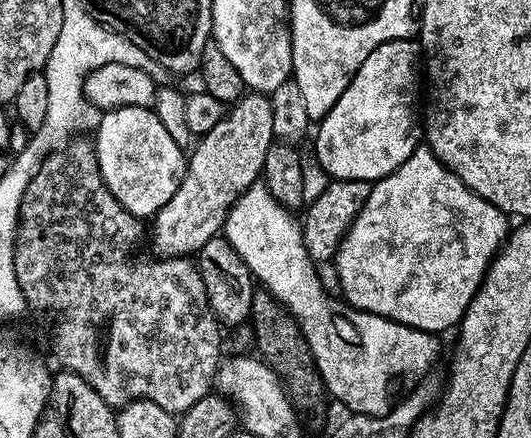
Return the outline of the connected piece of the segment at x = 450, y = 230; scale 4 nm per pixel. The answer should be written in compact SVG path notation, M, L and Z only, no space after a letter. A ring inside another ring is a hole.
M418 146L398 170L394 170L390 175L382 177L372 184L370 198L366 198L366 206L354 218L354 222L348 228L348 233L340 243L340 248L336 251L334 267L336 267L336 276L340 279L340 288L343 299L354 308L361 308L364 312L378 314L387 320L393 320L399 324L405 324L411 328L417 328L423 332L441 334L447 328L455 329L459 325L465 310L470 306L474 294L480 289L480 282L488 273L488 266L492 263L497 252L500 251L506 237L510 232L510 220L505 212L498 210L490 202L486 202L478 194L471 190L459 180L451 170L445 166L439 158L427 146Z

